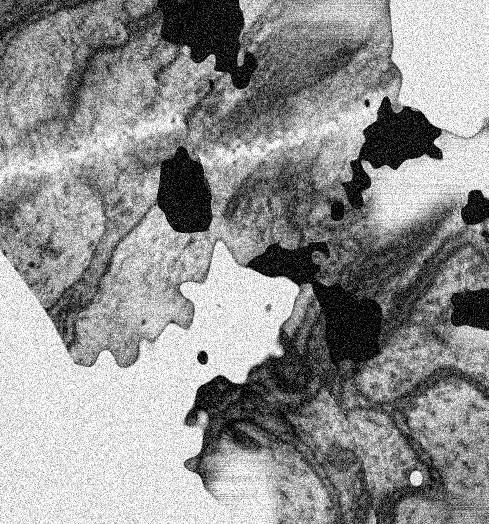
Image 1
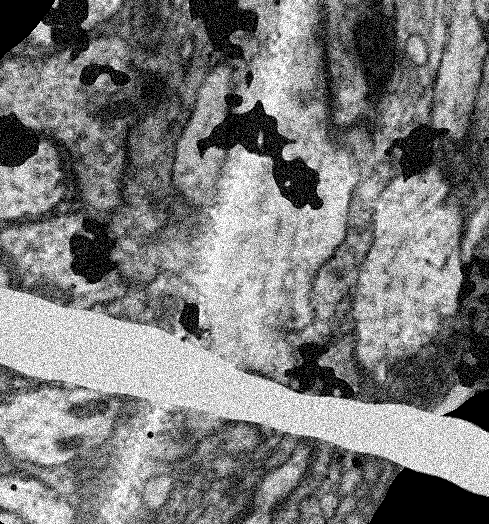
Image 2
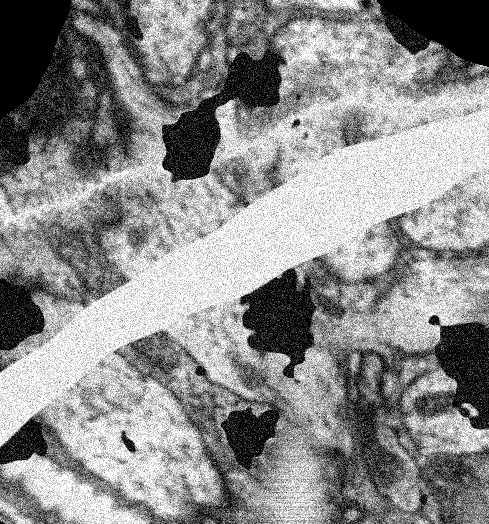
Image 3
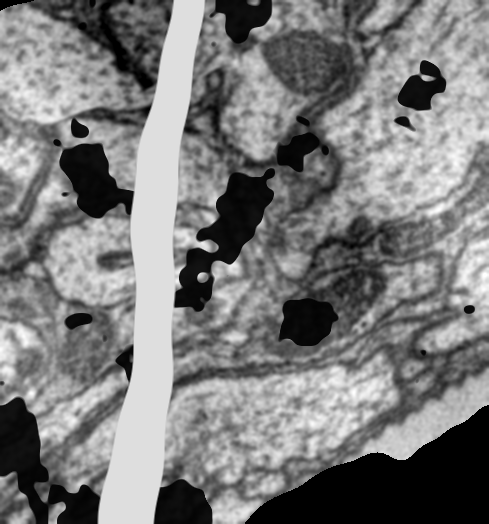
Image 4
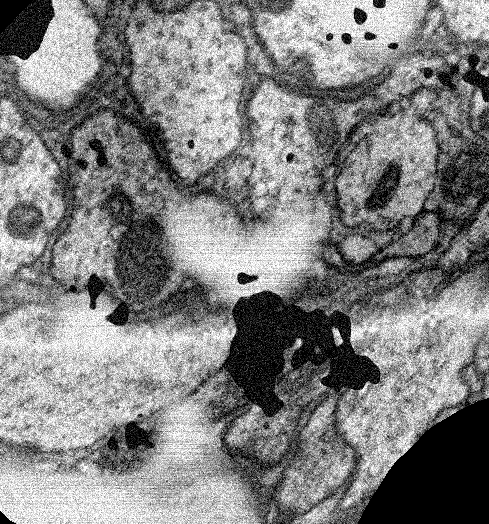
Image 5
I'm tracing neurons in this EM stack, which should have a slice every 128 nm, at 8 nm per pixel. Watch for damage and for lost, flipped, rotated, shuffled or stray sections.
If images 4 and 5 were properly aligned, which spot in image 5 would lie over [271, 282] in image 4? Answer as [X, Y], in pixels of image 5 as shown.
[357, 268]

